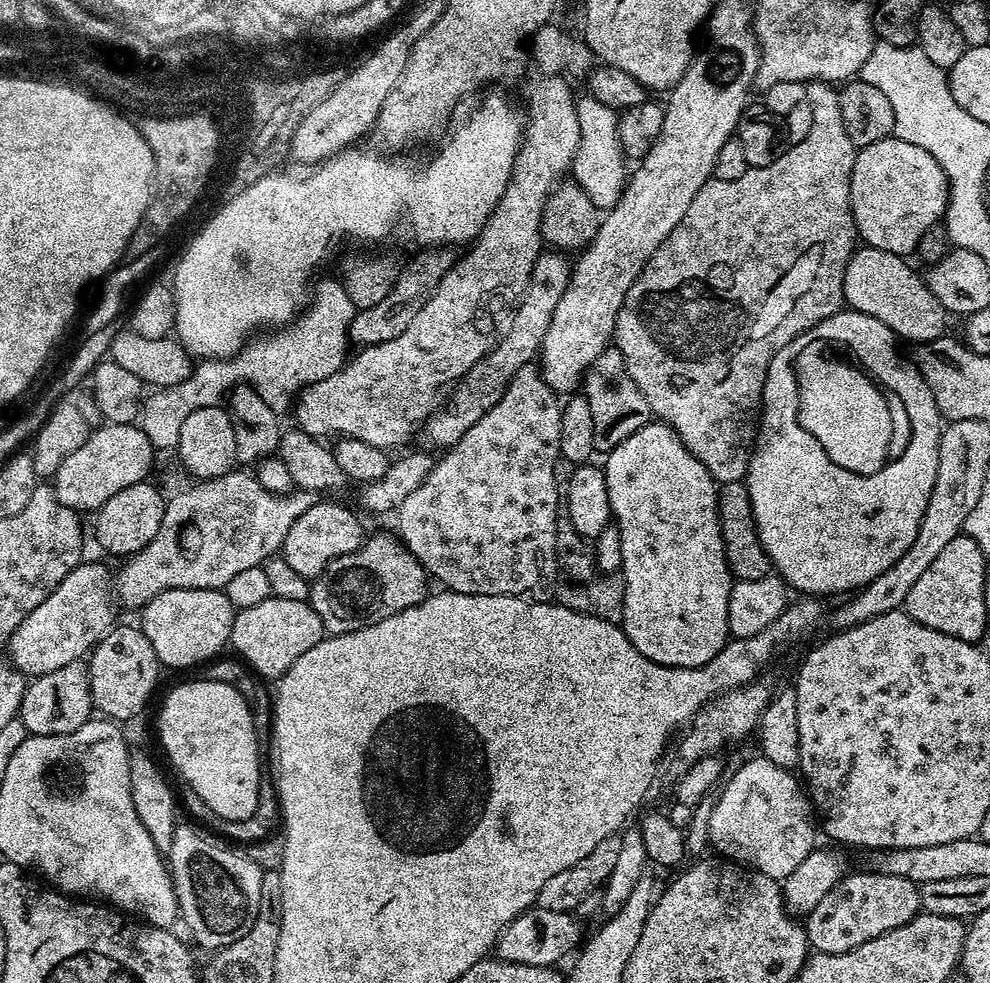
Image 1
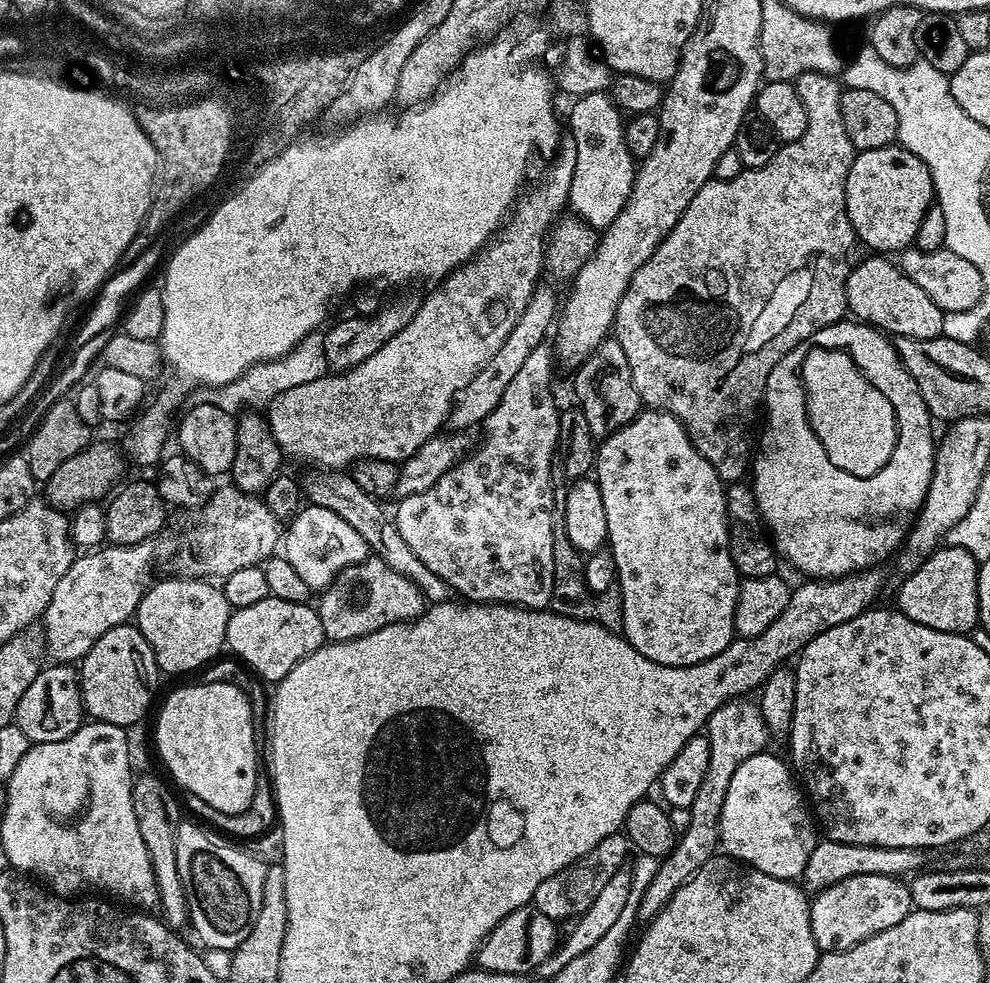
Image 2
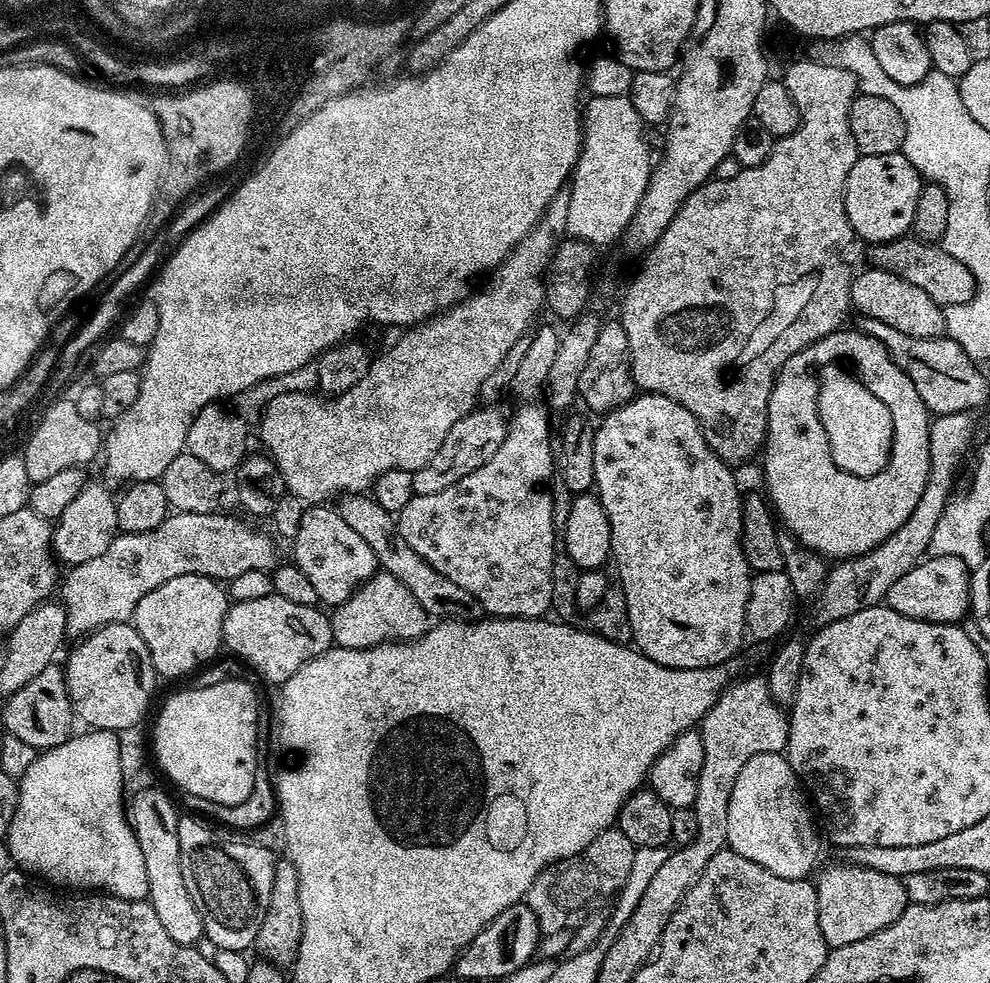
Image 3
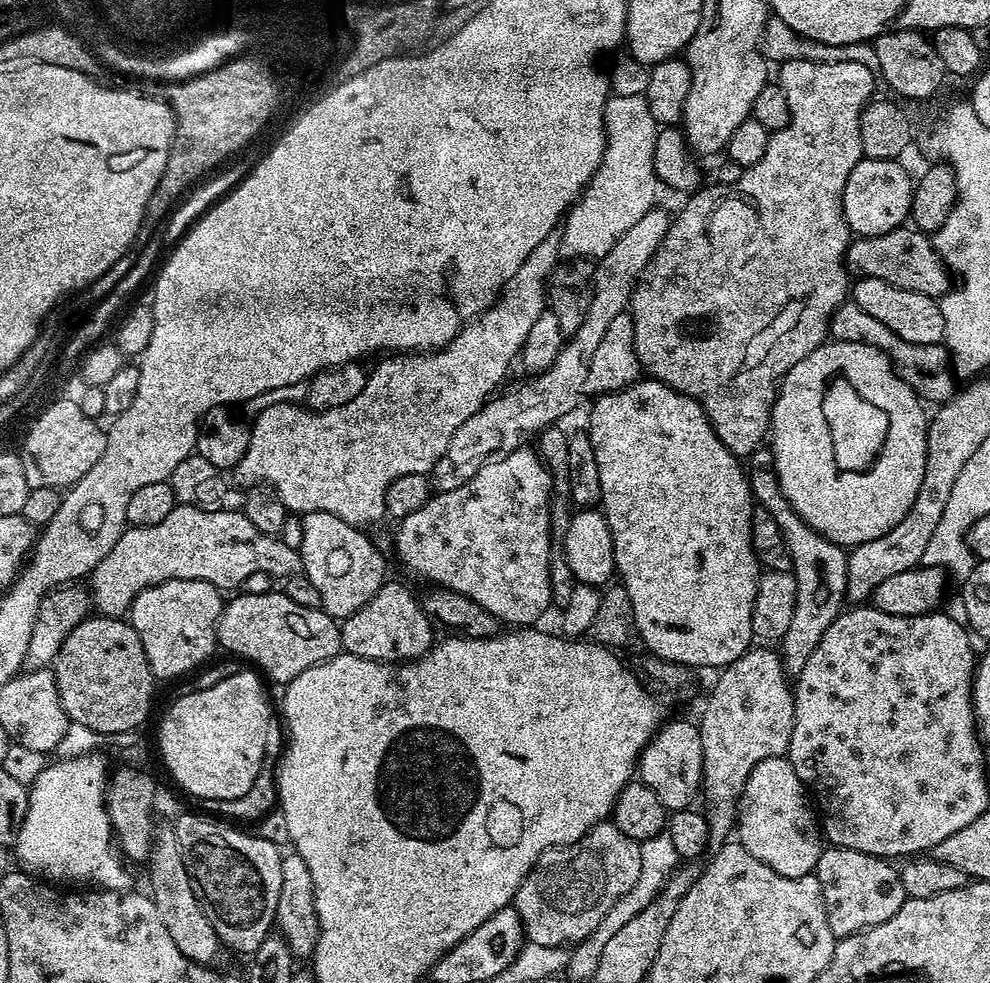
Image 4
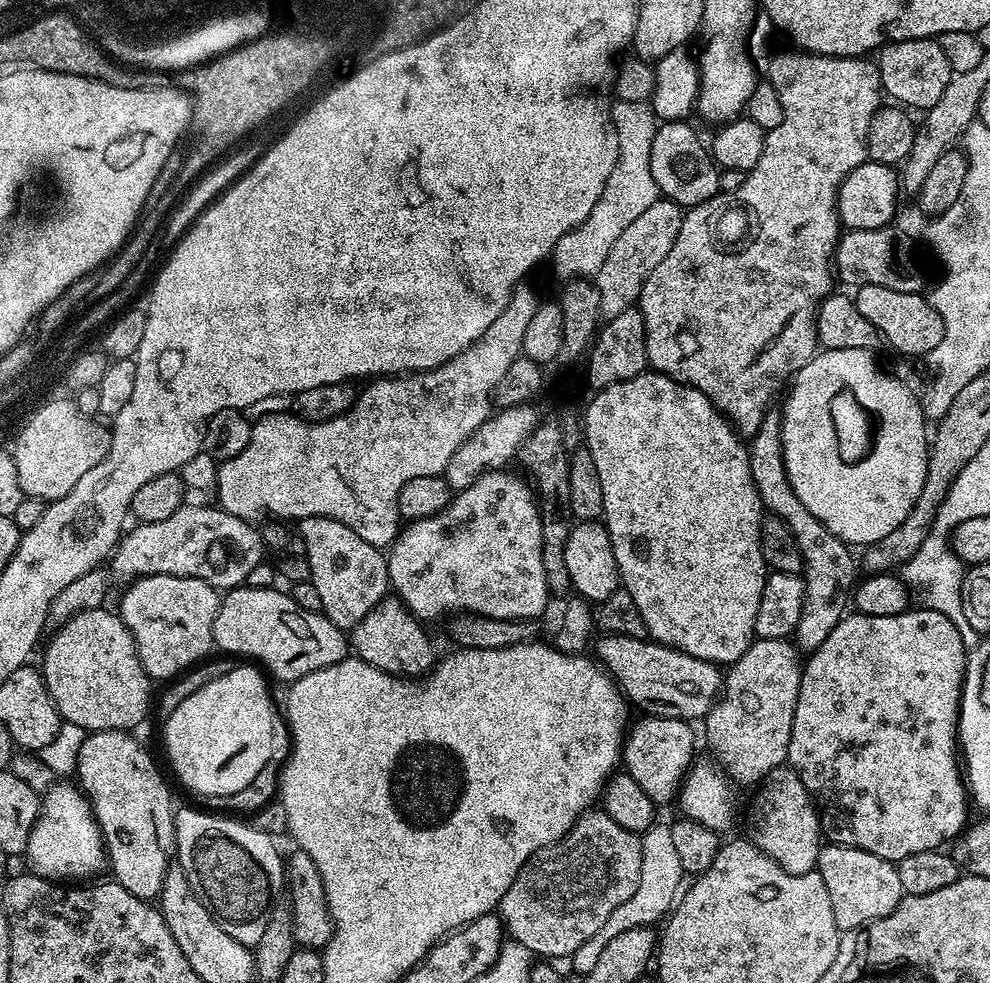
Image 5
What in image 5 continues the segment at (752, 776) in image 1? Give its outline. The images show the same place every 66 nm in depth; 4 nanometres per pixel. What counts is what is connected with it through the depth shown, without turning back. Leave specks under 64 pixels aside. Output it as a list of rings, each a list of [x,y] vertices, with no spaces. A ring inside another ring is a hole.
[[[791,767],[776,768],[763,781],[764,800],[768,805],[764,808],[764,817],[756,828],[754,843],[766,855],[774,858],[782,870],[790,874],[806,874],[813,871],[818,862],[818,854],[822,847],[822,833],[820,831],[820,813],[812,802],[812,795],[806,786],[793,772]]]

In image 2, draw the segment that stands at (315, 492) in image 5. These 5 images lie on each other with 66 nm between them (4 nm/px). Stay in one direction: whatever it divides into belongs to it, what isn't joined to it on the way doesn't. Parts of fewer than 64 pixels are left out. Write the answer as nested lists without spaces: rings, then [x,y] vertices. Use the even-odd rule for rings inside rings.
[[[571,142],[565,144],[565,148],[557,154],[556,161],[549,166],[548,173],[532,189],[529,187],[517,199],[500,231],[471,260],[467,260],[448,276],[444,277],[442,282],[437,283],[433,287],[436,289],[428,297],[425,295],[421,299],[418,314],[414,314],[412,321],[398,334],[394,334],[394,338],[390,338],[390,342],[386,342],[386,346],[382,346],[382,350],[378,350],[378,354],[370,354],[370,358],[366,358],[366,362],[362,362],[362,366],[356,366],[354,370],[343,374],[326,374],[314,382],[302,382],[302,386],[293,386],[290,390],[286,390],[285,393],[278,394],[276,400],[266,408],[266,419],[277,445],[285,457],[290,458],[290,456],[293,456],[296,460],[309,460],[310,463],[317,464],[320,467],[317,469],[320,470],[344,470],[349,467],[347,464],[352,464],[355,460],[364,459],[403,462],[409,460],[431,436],[437,435],[443,429],[440,427],[446,424],[446,421],[451,417],[452,406],[456,403],[456,397],[463,393],[467,384],[478,374],[478,370],[482,370],[491,362],[494,354],[498,354],[502,342],[506,342],[506,338],[510,338],[510,330],[514,330],[514,326],[518,326],[518,318],[522,318],[522,314],[526,310],[526,306],[530,302],[534,290],[541,283],[540,272],[542,276],[542,273],[545,271],[544,250],[548,246],[548,234],[551,232],[553,224],[560,219],[562,213],[568,208],[570,182],[574,178],[576,145]]]

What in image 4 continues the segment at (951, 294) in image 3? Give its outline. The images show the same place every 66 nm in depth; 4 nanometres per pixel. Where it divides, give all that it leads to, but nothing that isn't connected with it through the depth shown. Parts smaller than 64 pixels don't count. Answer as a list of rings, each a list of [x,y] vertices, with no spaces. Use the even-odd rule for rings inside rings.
[[[908,226],[895,228],[886,234],[853,239],[848,246],[846,264],[849,269],[857,268],[861,277],[882,278],[882,282],[890,282],[899,288],[921,292],[927,296],[943,297],[950,288],[950,269],[936,251],[933,241],[925,233]]]

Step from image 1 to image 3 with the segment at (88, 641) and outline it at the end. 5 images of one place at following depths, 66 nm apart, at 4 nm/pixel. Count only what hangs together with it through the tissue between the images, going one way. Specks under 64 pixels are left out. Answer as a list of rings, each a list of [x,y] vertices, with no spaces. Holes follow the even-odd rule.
[[[175,511],[154,530],[120,532],[110,542],[110,546],[106,546],[104,553],[98,554],[98,558],[90,558],[86,562],[69,567],[68,577],[65,580],[63,577],[58,588],[59,595],[64,595],[62,603],[68,610],[67,635],[83,638],[107,624],[123,624],[131,621],[136,615],[138,602],[142,602],[142,598],[146,598],[150,590],[158,590],[162,582],[170,582],[170,578],[178,578],[182,574],[198,573],[199,576],[208,576],[218,582],[227,582],[250,569],[262,569],[268,572],[277,567],[280,558],[270,537],[254,530],[236,517],[222,513]]]

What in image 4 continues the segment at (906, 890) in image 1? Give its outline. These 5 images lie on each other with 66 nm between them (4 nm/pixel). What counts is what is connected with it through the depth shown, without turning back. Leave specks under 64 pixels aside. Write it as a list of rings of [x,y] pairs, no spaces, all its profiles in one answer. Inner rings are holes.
[[[835,846],[823,849],[816,863],[814,875],[822,886],[822,898],[826,902],[826,922],[837,938],[853,936],[886,918],[894,918],[906,899],[900,868],[883,856],[862,854],[858,850],[846,850]]]

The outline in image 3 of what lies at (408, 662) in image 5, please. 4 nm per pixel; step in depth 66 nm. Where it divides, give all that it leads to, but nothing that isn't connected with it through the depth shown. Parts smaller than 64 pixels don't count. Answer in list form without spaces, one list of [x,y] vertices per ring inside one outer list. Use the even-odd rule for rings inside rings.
[[[378,570],[369,580],[364,581],[352,597],[344,604],[337,604],[331,609],[330,619],[332,622],[332,643],[338,648],[349,648],[350,650],[362,650],[363,648],[373,648],[379,644],[395,642],[397,640],[417,640],[424,635],[430,627],[430,617],[422,606],[418,606],[414,594],[394,578],[394,574]]]

